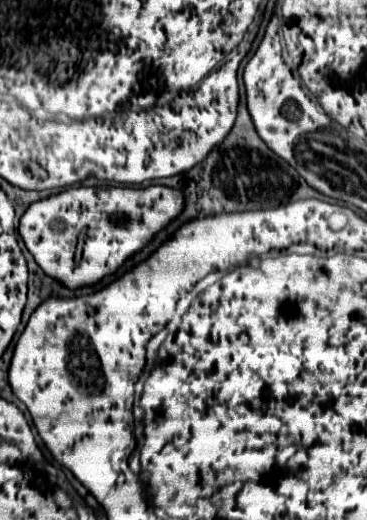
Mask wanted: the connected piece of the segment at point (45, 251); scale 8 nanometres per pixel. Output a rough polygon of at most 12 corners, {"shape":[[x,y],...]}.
{"shape":[[165,185],[69,187],[17,233],[51,279],[91,287],[185,209]]}

